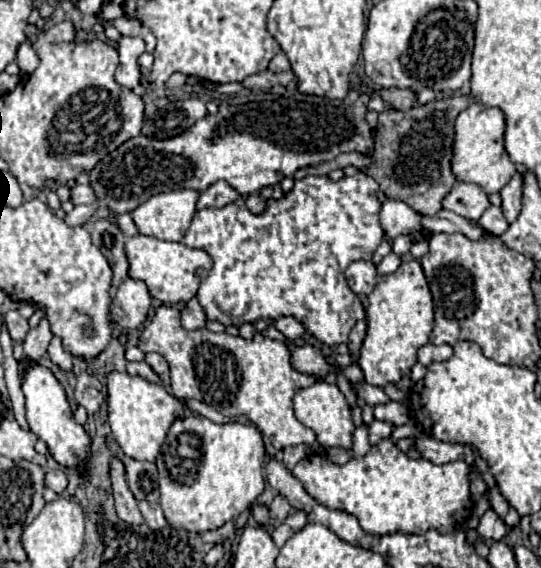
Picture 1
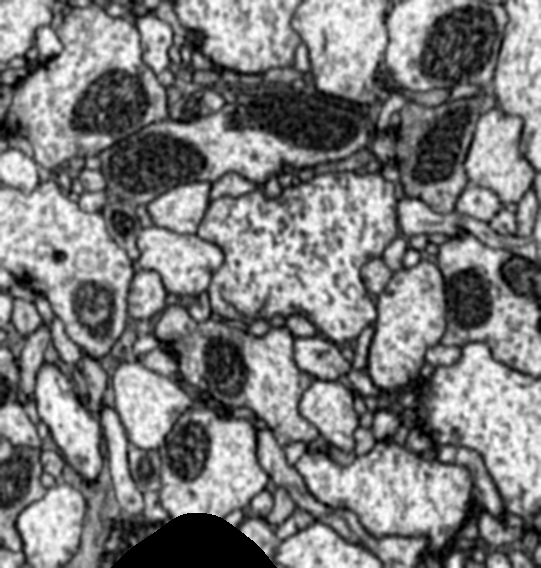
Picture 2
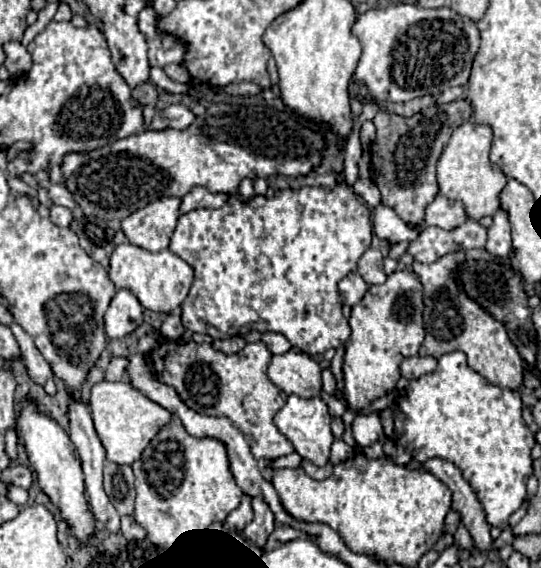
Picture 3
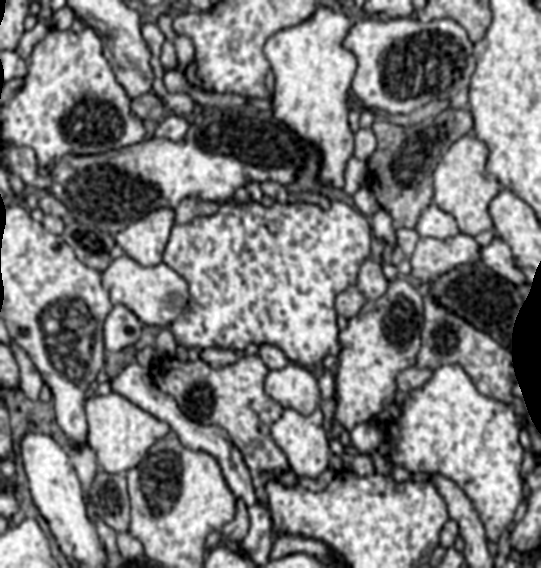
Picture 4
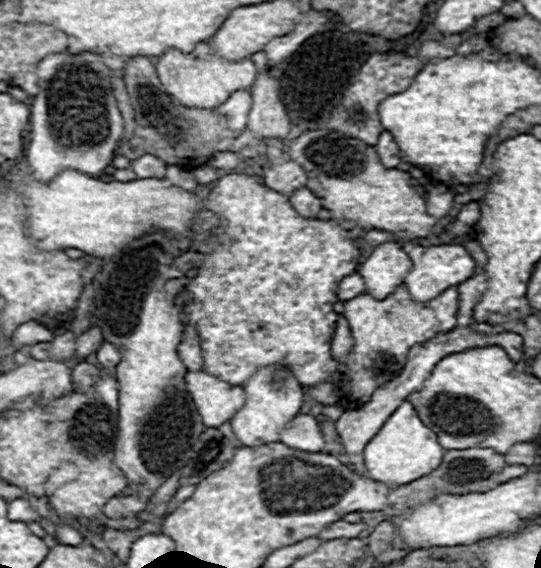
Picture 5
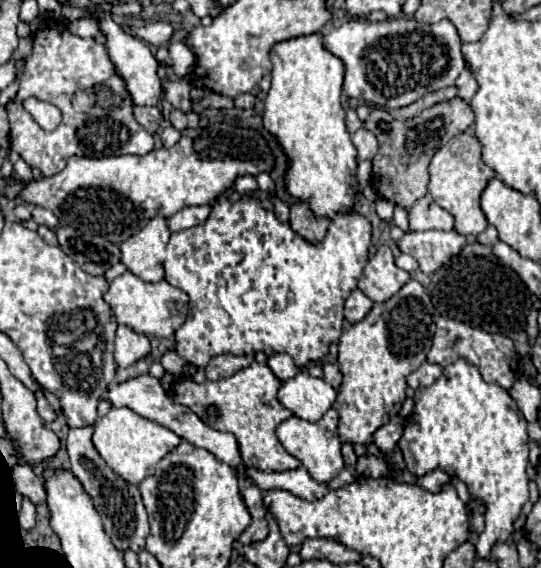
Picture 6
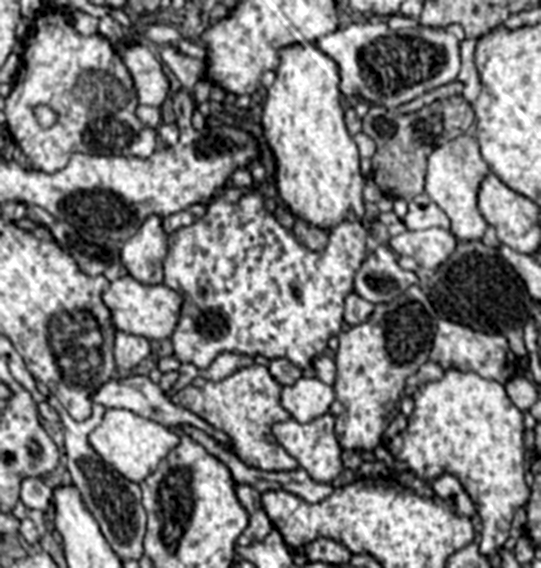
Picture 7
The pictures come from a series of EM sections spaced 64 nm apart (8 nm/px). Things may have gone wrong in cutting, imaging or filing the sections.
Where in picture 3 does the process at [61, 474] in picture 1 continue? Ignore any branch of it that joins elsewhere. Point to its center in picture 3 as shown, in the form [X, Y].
[19, 475]

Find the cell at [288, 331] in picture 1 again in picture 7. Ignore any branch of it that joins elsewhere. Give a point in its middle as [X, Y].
[285, 372]

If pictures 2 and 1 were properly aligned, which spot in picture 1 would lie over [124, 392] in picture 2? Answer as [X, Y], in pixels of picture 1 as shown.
[117, 405]

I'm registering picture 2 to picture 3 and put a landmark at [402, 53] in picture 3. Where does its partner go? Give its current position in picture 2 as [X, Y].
[431, 41]

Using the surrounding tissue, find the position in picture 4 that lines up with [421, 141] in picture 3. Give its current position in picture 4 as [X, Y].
[418, 153]

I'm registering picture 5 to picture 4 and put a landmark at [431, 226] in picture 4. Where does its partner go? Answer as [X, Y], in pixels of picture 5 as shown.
[239, 112]

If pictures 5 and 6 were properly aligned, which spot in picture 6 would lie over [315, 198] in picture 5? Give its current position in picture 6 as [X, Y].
[363, 312]

